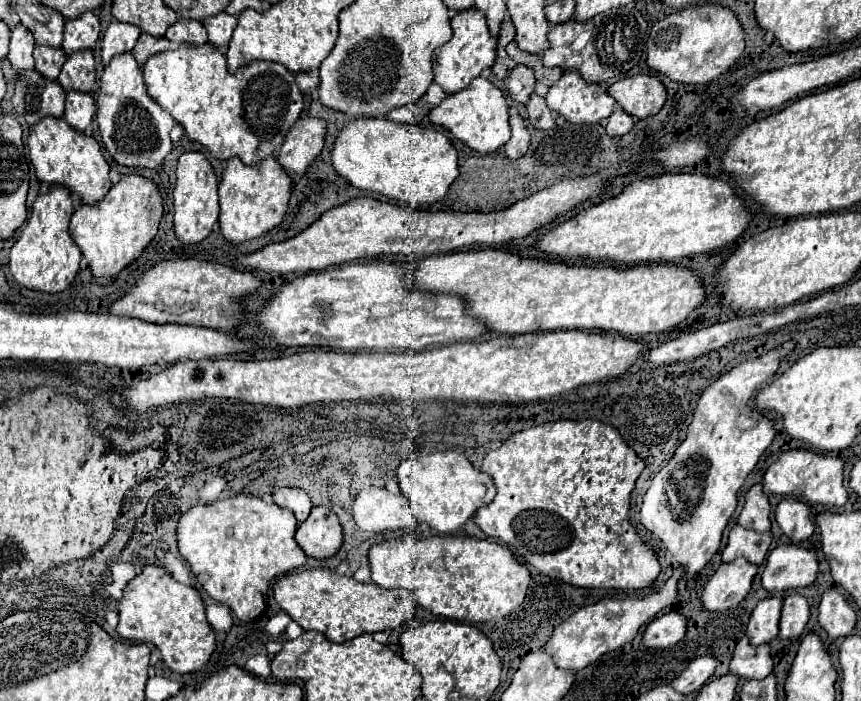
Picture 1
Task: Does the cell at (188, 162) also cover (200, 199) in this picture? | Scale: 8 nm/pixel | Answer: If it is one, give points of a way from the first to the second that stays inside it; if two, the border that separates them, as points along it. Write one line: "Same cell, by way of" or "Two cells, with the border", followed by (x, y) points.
Same cell, by way of (196, 187)

